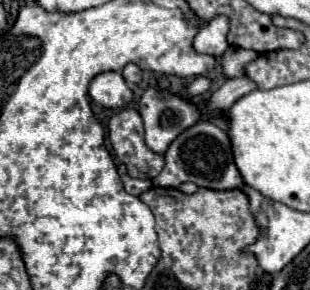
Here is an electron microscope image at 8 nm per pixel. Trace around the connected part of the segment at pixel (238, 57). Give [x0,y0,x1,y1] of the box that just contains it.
[221,46,257,78]

